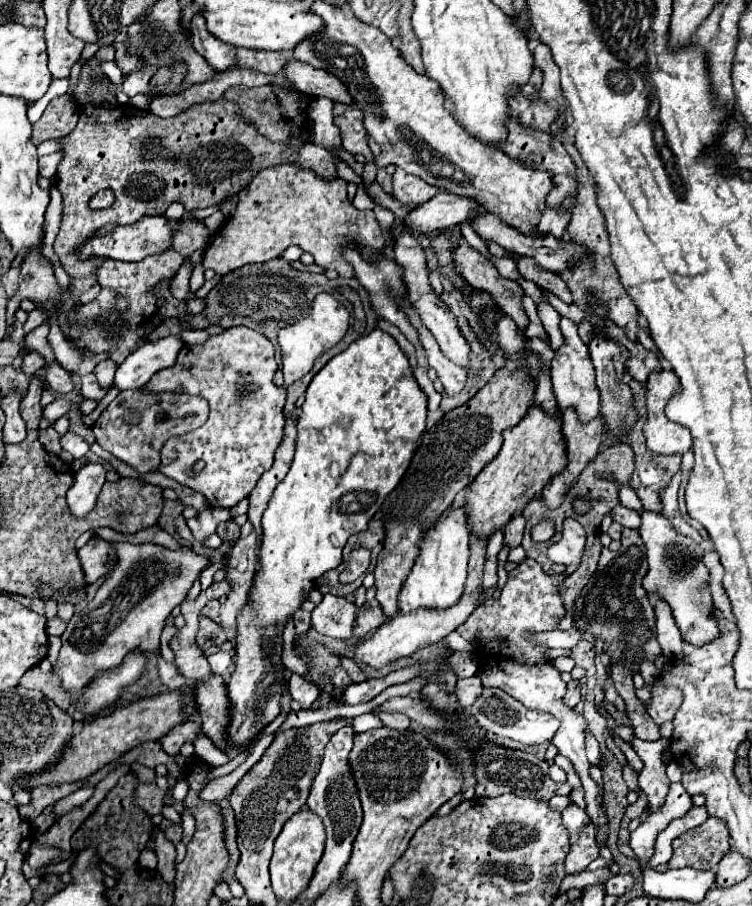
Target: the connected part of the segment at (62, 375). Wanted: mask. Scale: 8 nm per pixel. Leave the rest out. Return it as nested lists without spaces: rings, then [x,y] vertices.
[[[57,361],[47,367],[47,385],[49,385],[51,391],[57,391],[61,395],[67,395],[67,393],[75,391],[75,381]]]

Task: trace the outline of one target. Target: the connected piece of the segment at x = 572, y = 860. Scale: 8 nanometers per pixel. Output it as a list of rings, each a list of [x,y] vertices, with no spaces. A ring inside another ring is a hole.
[[[569,805],[563,813],[563,825],[569,829],[571,835],[571,851],[565,859],[565,871],[567,875],[585,869],[591,861],[599,857],[599,847],[595,841],[595,829],[587,817],[587,813],[577,807]]]

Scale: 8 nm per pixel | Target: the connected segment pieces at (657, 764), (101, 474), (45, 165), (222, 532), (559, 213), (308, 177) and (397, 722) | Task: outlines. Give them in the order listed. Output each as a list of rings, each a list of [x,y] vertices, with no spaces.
[[[635,737],[631,745],[643,761],[643,769],[639,773],[639,787],[647,795],[651,811],[655,811],[657,807],[663,805],[665,795],[671,785],[671,781],[665,775],[665,763],[661,759],[663,749],[667,749],[667,739],[649,743],[649,741],[641,741]]]
[[[89,463],[75,473],[75,485],[67,493],[69,511],[73,517],[83,519],[95,507],[97,495],[105,483],[105,473],[107,469],[99,463]]]
[[[53,153],[53,155],[45,155],[45,157],[39,157],[39,173],[43,177],[53,177],[55,171],[57,171],[57,165],[61,161],[63,153]]]
[[[228,520],[220,523],[216,532],[223,541],[236,543],[240,536],[240,527],[235,521]]]
[[[567,195],[559,209],[545,207],[545,213],[541,213],[541,221],[537,223],[537,231],[541,235],[553,235],[557,239],[563,239],[563,233],[567,231],[567,225],[571,221],[571,209],[575,207],[577,199],[575,195]]]
[[[277,165],[273,169],[259,171],[253,181],[237,193],[239,203],[235,213],[223,223],[223,227],[213,237],[211,245],[205,249],[202,265],[205,270],[213,269],[215,273],[231,273],[247,263],[265,263],[269,259],[281,257],[283,251],[291,245],[299,245],[305,253],[315,257],[315,263],[323,269],[335,269],[341,277],[355,277],[353,267],[343,259],[343,247],[355,245],[367,261],[377,261],[377,257],[385,255],[385,237],[381,225],[377,223],[373,211],[357,211],[347,199],[347,183],[343,179],[323,181],[311,171],[303,171],[297,165]]]
[[[381,711],[379,717],[381,717],[383,725],[395,727],[395,729],[407,729],[409,723],[411,723],[411,721],[409,721],[405,715],[401,715],[401,713],[387,713],[387,711]]]

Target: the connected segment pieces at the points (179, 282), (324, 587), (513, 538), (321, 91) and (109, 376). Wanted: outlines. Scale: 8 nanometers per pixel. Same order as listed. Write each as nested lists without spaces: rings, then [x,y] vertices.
[[[182,265],[171,283],[171,289],[174,289],[173,295],[180,301],[187,301],[191,273],[192,269],[187,271],[187,267]]]
[[[337,567],[337,569],[333,569],[333,571],[327,571],[323,577],[319,577],[317,579],[317,589],[325,595],[325,593],[331,593],[331,595],[347,595],[347,593],[351,593],[351,591],[355,591],[357,587],[359,587],[359,581],[357,583],[353,583],[353,585],[341,585],[339,583],[339,573],[341,573],[341,569]]]
[[[517,513],[517,517],[513,517],[513,521],[509,521],[509,525],[505,525],[505,545],[509,545],[509,547],[521,545],[523,529],[525,529],[525,517],[521,513]]]
[[[291,59],[285,65],[285,75],[303,93],[309,93],[313,97],[327,97],[335,103],[345,103],[349,107],[355,107],[355,99],[351,97],[345,83],[335,75],[325,73],[323,69],[315,69],[307,63]]]
[[[101,361],[97,367],[95,367],[95,371],[93,371],[95,375],[97,375],[97,379],[99,379],[99,385],[101,387],[109,387],[111,383],[113,383],[113,375],[115,375],[115,363],[113,361]]]

